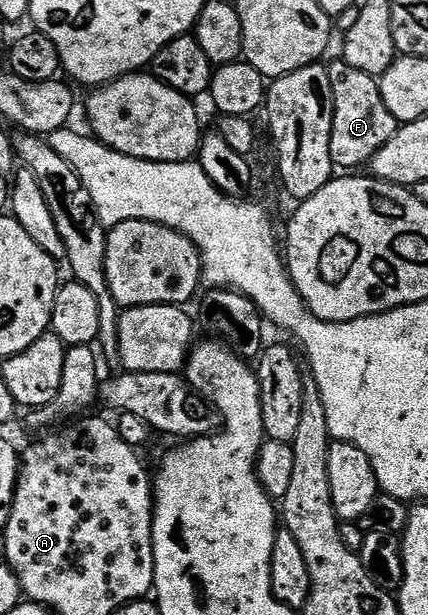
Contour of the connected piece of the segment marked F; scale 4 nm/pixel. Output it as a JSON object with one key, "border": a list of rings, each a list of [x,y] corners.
{"border":[[[335,59],[329,62],[330,78],[332,79],[332,99],[334,114],[332,115],[332,159],[335,166],[342,171],[358,171],[369,166],[374,157],[396,135],[400,123],[388,111],[384,104],[384,95],[380,91],[378,81],[364,71],[356,71],[356,67],[347,61]]]}

